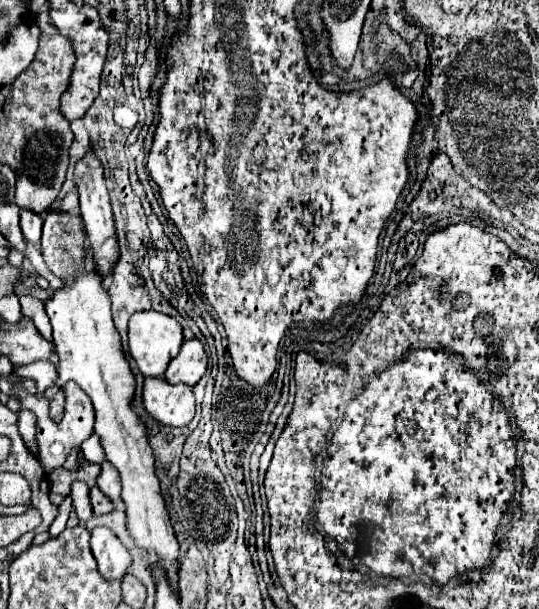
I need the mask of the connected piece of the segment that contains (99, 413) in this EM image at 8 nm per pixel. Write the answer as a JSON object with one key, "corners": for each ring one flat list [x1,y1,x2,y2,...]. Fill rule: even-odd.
{"corners":[[88,262,84,276,50,294,46,300,46,312,50,316,60,364,56,368,58,378,54,386,44,392,44,396,51,400,62,388,62,382,76,382,90,396,96,412,94,432,100,436,100,446,106,460,120,472,122,478,122,500,126,504,128,532,134,536,140,548,154,548,162,568,166,568,172,580,178,580,178,540,160,494,160,482,154,474,154,454,148,446,146,426,132,410,136,386,134,374,124,358,120,336,112,322,108,292,92,262]]}

